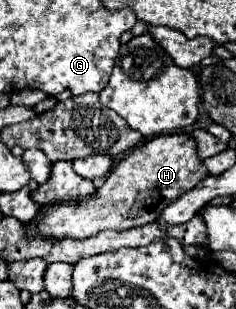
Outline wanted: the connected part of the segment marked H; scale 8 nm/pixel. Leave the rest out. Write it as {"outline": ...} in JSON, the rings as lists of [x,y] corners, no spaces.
{"outline":[[[187,132],[155,136],[153,140],[131,150],[127,158],[109,172],[105,184],[95,194],[79,202],[43,208],[43,218],[35,218],[35,222],[27,224],[27,232],[55,240],[83,240],[103,230],[129,230],[135,226],[145,226],[155,222],[165,206],[195,188],[205,176],[209,176],[209,170],[203,166],[203,160],[197,154],[193,136]]]}

